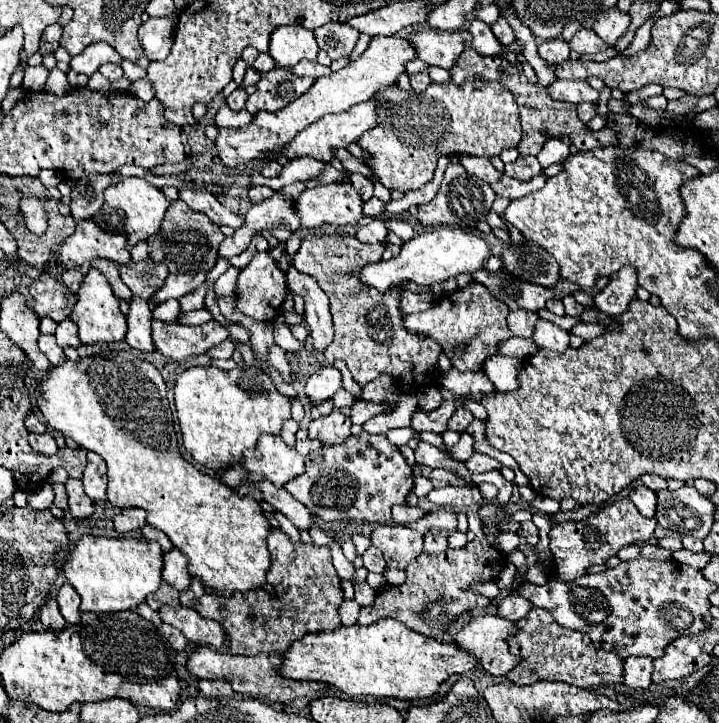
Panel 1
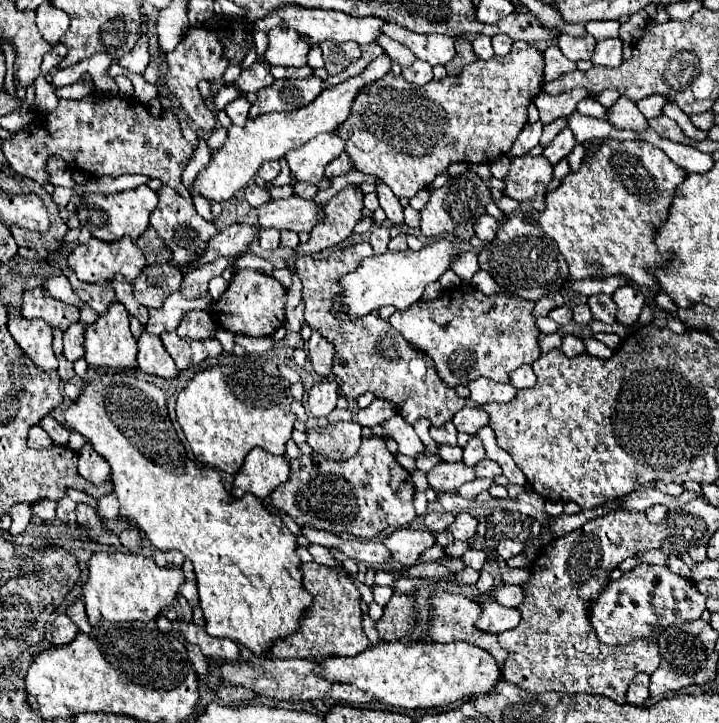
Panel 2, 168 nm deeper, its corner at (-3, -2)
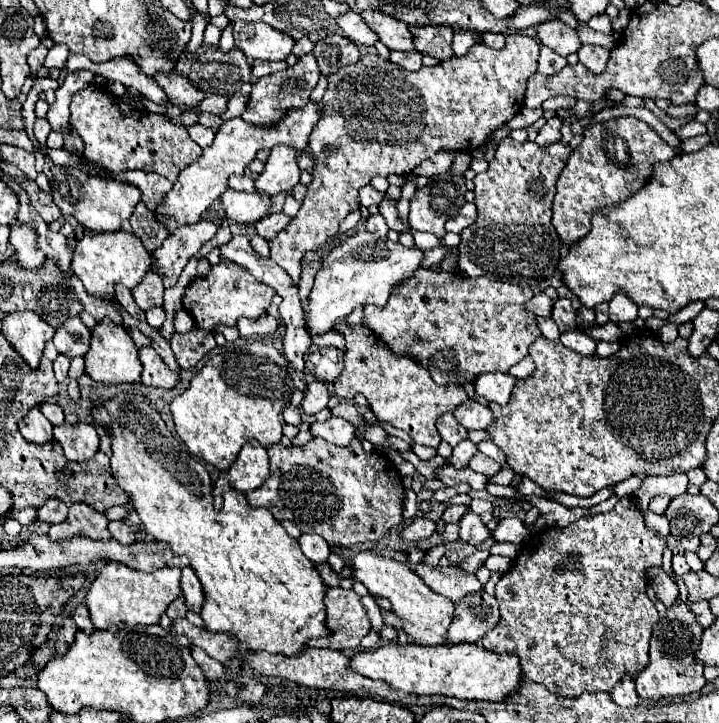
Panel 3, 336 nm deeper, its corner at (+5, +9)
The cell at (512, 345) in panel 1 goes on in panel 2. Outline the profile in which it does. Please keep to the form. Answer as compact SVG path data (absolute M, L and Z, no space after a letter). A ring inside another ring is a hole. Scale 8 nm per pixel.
M558 331L552 335L540 335L540 351L548 351L548 349L556 349L556 347L560 349L562 337L564 337L564 331Z

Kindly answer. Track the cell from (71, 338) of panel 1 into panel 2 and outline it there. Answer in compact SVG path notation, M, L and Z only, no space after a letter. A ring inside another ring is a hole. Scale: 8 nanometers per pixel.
M76 323L64 331L64 357L68 361L76 361L84 357L84 331L82 323Z

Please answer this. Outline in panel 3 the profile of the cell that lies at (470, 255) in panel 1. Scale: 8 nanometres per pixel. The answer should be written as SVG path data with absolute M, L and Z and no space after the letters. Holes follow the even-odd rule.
M356 232L346 242L342 242L334 250L330 250L328 256L324 256L322 268L316 274L314 288L312 288L312 292L308 296L308 304L306 304L310 332L312 334L326 334L326 332L330 332L334 322L338 318L348 316L356 306L366 306L366 304L384 306L384 304L388 304L392 290L396 290L400 284L404 284L404 280L412 278L412 274L420 268L422 260L424 260L424 250L404 248L400 242L392 242L388 238L378 240L376 234L370 234L370 232Z

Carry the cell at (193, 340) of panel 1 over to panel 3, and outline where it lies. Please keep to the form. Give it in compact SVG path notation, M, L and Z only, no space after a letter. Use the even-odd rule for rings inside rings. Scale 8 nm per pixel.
M192 328L186 334L172 334L170 338L172 352L180 368L196 366L212 348L216 348L214 334L202 328Z

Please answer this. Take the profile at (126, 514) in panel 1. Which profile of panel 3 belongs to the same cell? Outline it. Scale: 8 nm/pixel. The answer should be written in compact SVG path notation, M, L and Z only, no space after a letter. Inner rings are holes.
M118 520L118 522L110 522L108 530L112 532L112 536L120 542L120 544L134 544L136 536L134 536L134 530L124 522L124 520Z

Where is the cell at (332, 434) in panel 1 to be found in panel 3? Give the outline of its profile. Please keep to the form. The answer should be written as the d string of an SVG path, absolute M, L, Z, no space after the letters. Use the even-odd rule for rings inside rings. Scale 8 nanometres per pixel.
M332 416L326 422L314 422L310 426L310 432L314 436L326 438L328 442L332 442L336 446L346 446L354 438L354 426L338 416Z

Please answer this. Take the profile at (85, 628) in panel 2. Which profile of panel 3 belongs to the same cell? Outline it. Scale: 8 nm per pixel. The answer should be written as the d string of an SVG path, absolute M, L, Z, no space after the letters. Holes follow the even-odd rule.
M84 604L76 606L76 610L74 610L74 614L72 614L72 620L74 620L74 622L76 622L76 626L78 626L80 630L84 630L86 634L94 632L94 624L90 622L90 616L88 616L88 608L86 608Z

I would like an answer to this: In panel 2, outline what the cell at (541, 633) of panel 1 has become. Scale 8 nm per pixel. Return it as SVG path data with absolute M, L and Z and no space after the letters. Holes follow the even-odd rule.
M616 511L608 513L600 519L588 521L584 527L558 537L542 547L538 557L534 559L530 571L532 577L522 585L524 589L524 601L516 607L522 615L522 621L504 633L498 635L500 647L508 653L502 671L504 679L522 687L524 691L532 693L544 693L544 691L556 691L556 693L586 693L586 695L604 695L620 705L626 703L626 689L634 675L648 673L652 675L660 663L658 655L658 635L660 629L652 629L652 635L648 639L634 639L628 645L604 645L590 623L590 607L598 601L600 593L608 585L610 573L626 559L636 557L640 551L646 549L660 549L664 545L664 539L668 537L668 523L650 523L642 511Z

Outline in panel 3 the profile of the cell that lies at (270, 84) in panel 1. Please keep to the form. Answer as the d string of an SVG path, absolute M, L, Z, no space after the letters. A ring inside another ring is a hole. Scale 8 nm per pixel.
M312 54L302 56L296 66L288 66L282 72L274 72L274 74L258 78L252 84L252 92L248 96L248 104L242 114L244 122L254 124L254 126L270 126L270 124L278 122L280 118L284 118L286 110L300 108L310 100L310 92L318 84L318 78L320 78L320 70L318 70L318 64Z

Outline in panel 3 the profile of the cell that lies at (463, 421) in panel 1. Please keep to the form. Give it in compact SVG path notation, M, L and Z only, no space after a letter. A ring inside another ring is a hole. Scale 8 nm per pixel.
M466 400L464 404L460 404L460 408L456 408L454 412L454 418L464 428L472 428L472 430L486 430L492 424L490 408L478 400Z

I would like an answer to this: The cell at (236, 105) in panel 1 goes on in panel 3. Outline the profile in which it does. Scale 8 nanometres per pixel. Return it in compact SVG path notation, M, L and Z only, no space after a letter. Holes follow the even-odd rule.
M210 94L200 104L200 110L216 114L216 116L220 116L222 112L226 112L226 108L228 108L228 96L220 96L220 94Z

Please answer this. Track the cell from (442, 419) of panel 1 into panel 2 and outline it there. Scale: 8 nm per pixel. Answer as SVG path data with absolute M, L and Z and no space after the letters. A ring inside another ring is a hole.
M450 421L450 423L446 423L444 427L432 427L432 429L430 429L430 435L432 435L432 439L434 439L436 443L440 443L440 445L456 445L456 435L458 435L458 431L456 431L454 423Z

